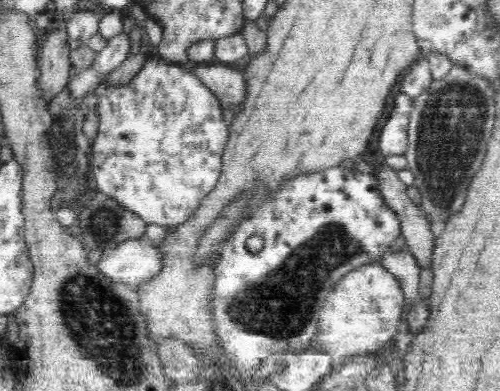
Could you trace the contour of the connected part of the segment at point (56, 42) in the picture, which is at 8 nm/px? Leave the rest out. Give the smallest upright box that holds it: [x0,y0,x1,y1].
[38,19,71,103]

